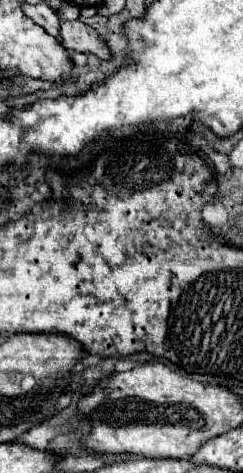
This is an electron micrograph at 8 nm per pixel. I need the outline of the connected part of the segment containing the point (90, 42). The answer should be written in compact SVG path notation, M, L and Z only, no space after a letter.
M82 20L62 22L60 24L60 38L62 38L62 46L68 52L94 54L100 60L110 60L112 58L112 52L106 46L106 42L96 34L94 28L90 28Z

